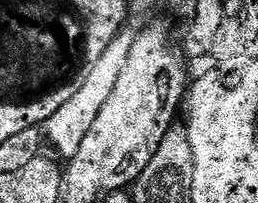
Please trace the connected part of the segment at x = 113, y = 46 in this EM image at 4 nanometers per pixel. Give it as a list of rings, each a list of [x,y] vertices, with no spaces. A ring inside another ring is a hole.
[[[134,28],[120,29],[118,35],[113,39],[113,43],[109,43],[109,47],[105,47],[105,55],[101,55],[101,59],[97,59],[97,63],[91,67],[85,83],[81,83],[81,91],[77,91],[77,95],[73,95],[73,99],[69,99],[69,103],[65,103],[46,121],[46,140],[63,156],[63,159],[70,159],[73,155],[77,155],[85,135],[89,135],[93,123],[97,123],[97,115],[101,115],[101,107],[105,107],[105,103],[109,103],[109,95],[113,95],[113,87],[117,87],[121,67],[127,65],[129,51],[135,42],[135,35]]]

